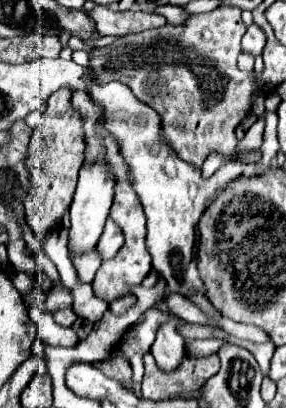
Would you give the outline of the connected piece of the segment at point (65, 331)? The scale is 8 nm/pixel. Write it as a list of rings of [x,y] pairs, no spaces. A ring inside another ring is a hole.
[[[39,306],[37,308],[31,308],[29,310],[29,316],[35,322],[35,326],[39,330],[39,338],[45,344],[49,344],[49,346],[75,346],[79,342],[79,338],[73,332],[71,326],[57,324],[55,318],[49,312],[41,310]]]

